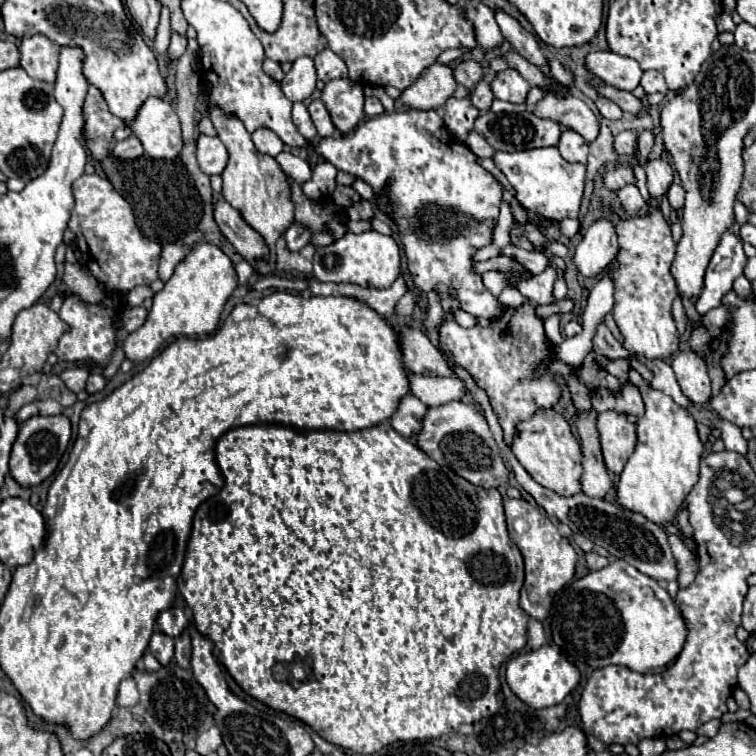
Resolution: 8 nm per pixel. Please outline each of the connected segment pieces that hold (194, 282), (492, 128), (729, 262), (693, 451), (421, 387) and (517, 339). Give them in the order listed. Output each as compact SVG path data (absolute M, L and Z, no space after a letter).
M199 243L195 249L175 267L175 273L165 283L165 287L155 293L153 307L147 315L147 321L123 341L123 353L133 363L143 363L159 351L159 347L168 339L179 335L211 335L223 311L225 301L237 287L237 275L229 257L211 243Z
M485 111L477 117L475 131L483 135L495 151L525 151L525 149L535 149L535 147L555 147L561 135L561 129L555 121L535 117L531 111L521 111L521 113Z
M725 231L711 257L705 273L705 285L695 305L699 315L705 315L709 309L721 305L721 297L731 291L733 281L743 273L745 261L747 257L743 253L741 239L735 233Z
M633 369L629 371L629 381L637 385L643 395L645 415L637 421L637 447L619 477L617 497L625 509L641 513L657 525L665 525L675 517L685 495L699 481L699 461L705 447L687 407L677 405L667 393L653 389Z
M409 373L409 381L411 393L427 407L439 407L467 395L467 389L459 377L423 377Z
M523 303L519 307L505 307L503 313L491 319L487 327L475 325L465 329L455 319L447 319L439 329L439 341L453 353L453 361L465 367L477 385L487 391L509 449L517 423L531 419L539 409L553 409L561 399L561 385L549 371L551 345L543 329L543 319L535 309L535 303Z

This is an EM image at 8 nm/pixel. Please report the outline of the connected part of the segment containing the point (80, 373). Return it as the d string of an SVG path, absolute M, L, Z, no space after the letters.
M73 367L73 369L65 369L59 377L61 377L61 381L63 381L73 393L79 393L79 391L83 391L83 387L85 387L85 381L87 381L87 377L89 377L89 371L83 369L83 367Z

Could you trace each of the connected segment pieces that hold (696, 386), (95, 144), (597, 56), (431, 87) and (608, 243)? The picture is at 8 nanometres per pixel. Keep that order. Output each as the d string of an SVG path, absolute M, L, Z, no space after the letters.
M679 351L671 357L671 369L677 377L677 383L689 401L703 405L711 399L711 379L707 373L705 359L693 351Z
M89 85L83 113L85 113L85 145L95 159L103 159L109 153L113 131L121 127L123 121L109 111L101 91L95 85Z
M595 51L587 55L587 69L603 83L623 91L633 91L641 81L641 67L631 57L617 55L613 51Z
M433 63L409 89L403 91L401 101L405 101L411 109L429 111L443 105L455 89L455 71L449 65Z
M601 219L595 221L583 235L581 243L575 249L573 261L583 277L597 277L611 265L615 251L617 235L613 223L609 219Z

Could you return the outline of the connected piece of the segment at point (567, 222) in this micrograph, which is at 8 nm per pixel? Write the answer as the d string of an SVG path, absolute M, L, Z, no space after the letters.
M563 219L559 225L561 225L561 233L563 233L565 237L573 237L573 235L579 231L581 221L579 221L579 219Z

